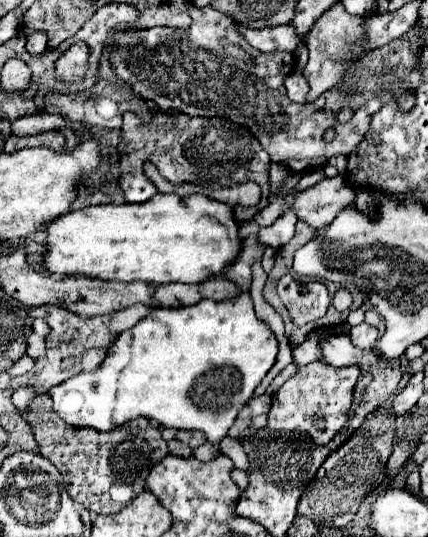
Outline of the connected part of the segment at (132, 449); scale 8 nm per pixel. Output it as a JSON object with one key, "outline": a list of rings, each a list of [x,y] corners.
{"outline":[[[40,395],[22,413],[24,421],[32,427],[34,437],[40,445],[40,453],[56,465],[62,473],[64,487],[70,499],[92,513],[118,513],[136,495],[146,489],[146,477],[150,467],[158,459],[168,455],[168,445],[148,419],[134,419],[116,427],[110,433],[100,433],[96,429],[78,429],[66,425],[52,409],[52,397]]]}

